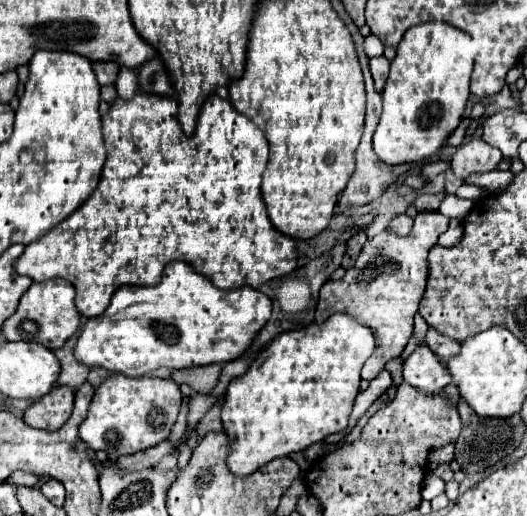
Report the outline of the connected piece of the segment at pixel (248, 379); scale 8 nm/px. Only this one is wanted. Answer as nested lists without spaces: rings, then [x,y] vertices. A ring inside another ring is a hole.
[[[334,313],[322,325],[312,323],[276,335],[248,371],[232,379],[226,389],[222,423],[230,435],[230,471],[248,475],[270,459],[344,431],[360,391],[360,369],[372,351],[372,329],[348,313]]]

